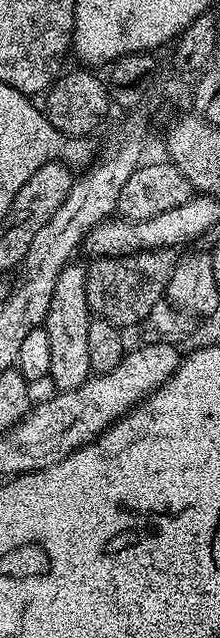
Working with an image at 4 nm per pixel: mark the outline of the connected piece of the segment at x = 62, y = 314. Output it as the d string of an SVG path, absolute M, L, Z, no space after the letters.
M78 263L67 264L56 278L56 290L52 290L52 302L44 325L52 354L49 379L54 380L53 387L58 390L78 388L92 375L88 362L88 326L92 313L86 301L87 265Z

